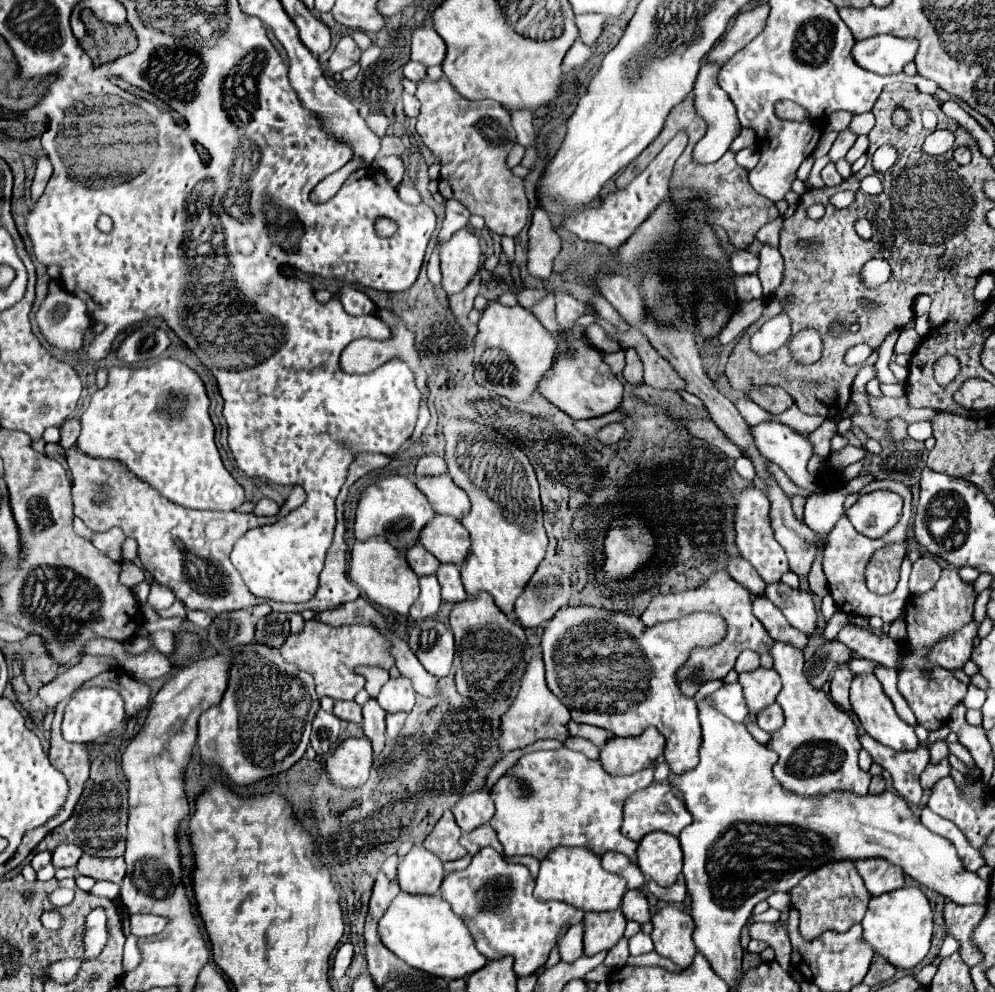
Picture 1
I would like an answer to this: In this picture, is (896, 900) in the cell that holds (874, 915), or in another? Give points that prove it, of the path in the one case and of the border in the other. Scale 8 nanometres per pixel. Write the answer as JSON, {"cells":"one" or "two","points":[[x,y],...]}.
{"cells":"one","points":[[881,920]]}

